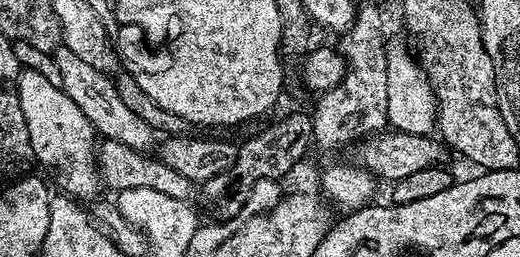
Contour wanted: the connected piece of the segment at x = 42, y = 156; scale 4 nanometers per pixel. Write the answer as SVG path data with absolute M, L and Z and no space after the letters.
M22 70L18 77L19 102L31 137L31 147L36 162L53 174L52 182L61 186L64 194L77 201L89 199L103 191L101 174L98 171L95 150L99 139L91 121L79 109L71 97L56 82L53 83L41 71Z

